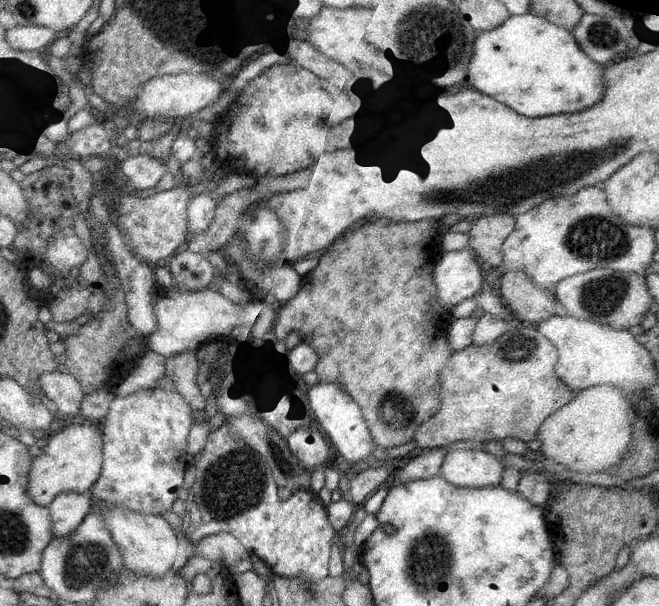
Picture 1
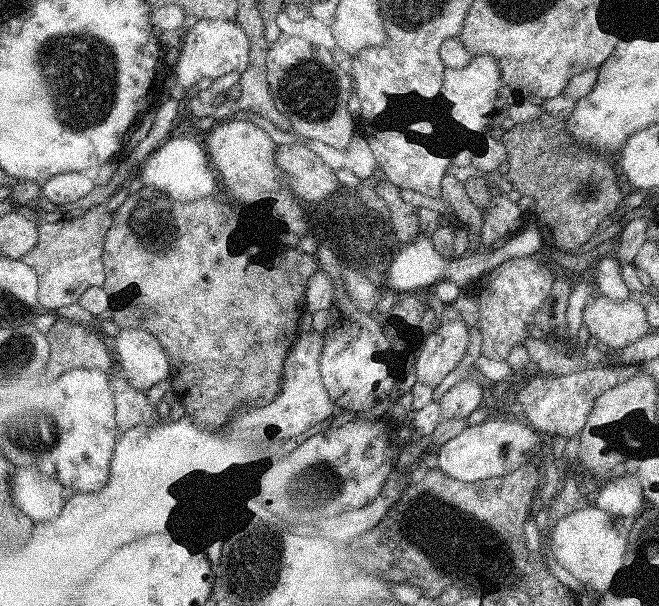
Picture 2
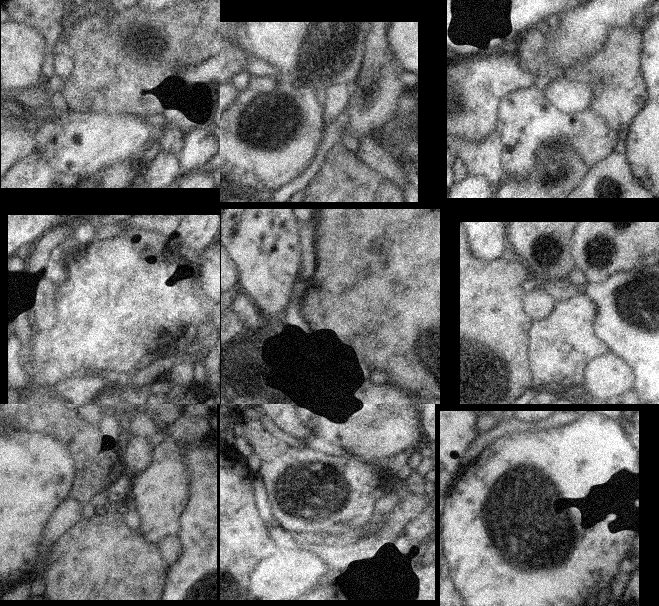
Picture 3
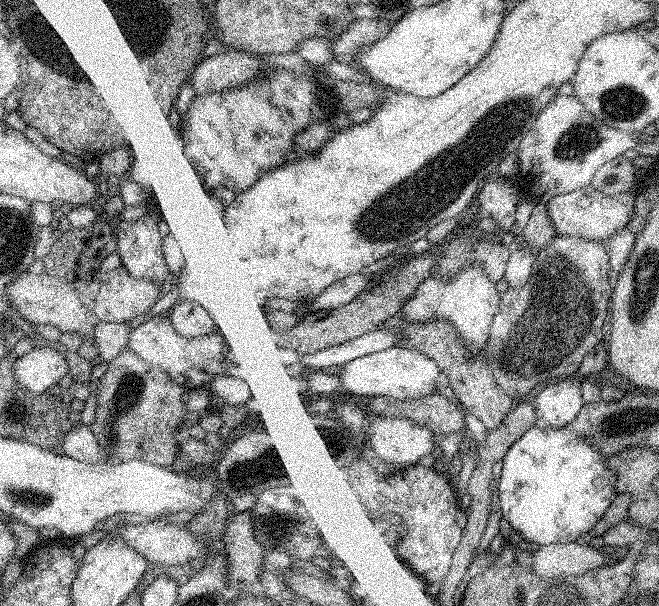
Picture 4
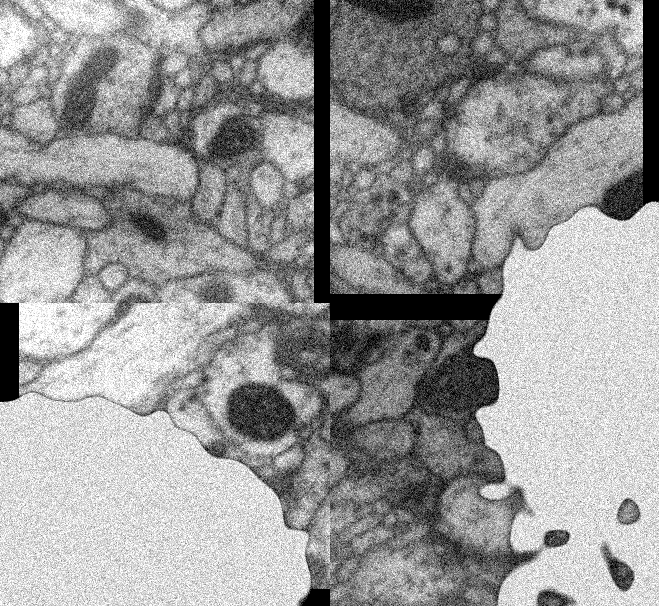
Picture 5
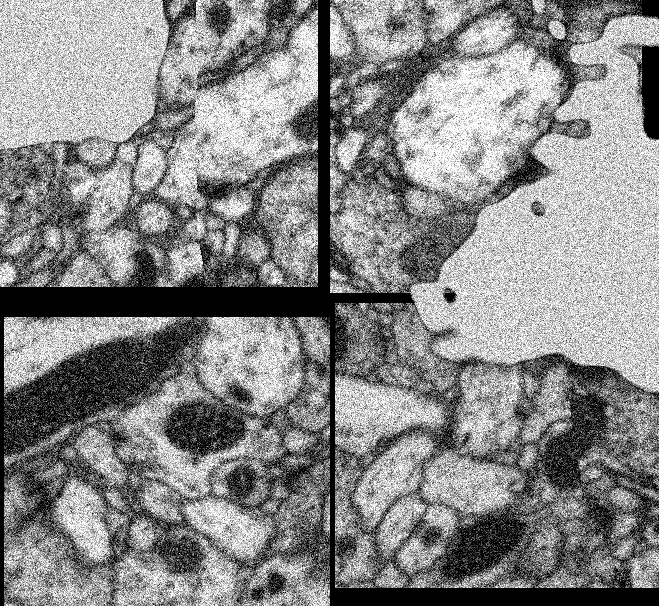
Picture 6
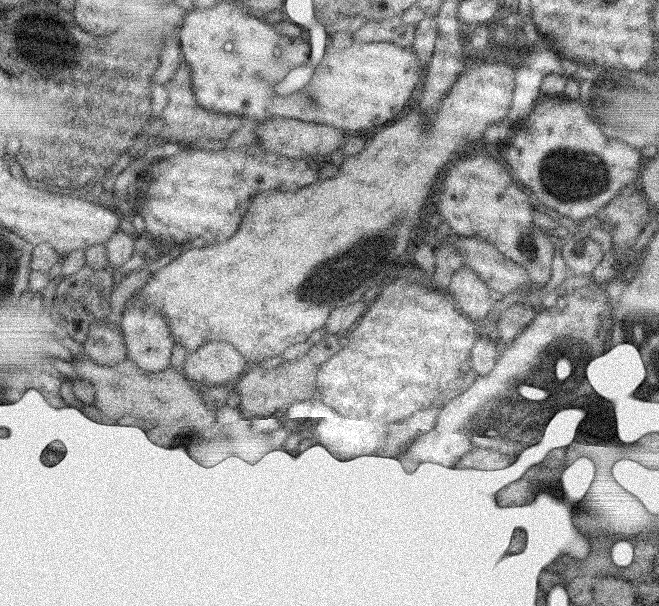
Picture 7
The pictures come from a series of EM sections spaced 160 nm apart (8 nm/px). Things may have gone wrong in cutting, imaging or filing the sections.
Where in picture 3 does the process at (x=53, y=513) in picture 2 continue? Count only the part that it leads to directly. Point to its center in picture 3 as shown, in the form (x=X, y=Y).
(x=569, y=96)

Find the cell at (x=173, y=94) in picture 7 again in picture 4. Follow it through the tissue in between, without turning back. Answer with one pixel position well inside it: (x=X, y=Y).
(x=268, y=22)

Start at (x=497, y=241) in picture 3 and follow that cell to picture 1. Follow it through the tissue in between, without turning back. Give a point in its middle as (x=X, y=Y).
(x=458, y=278)

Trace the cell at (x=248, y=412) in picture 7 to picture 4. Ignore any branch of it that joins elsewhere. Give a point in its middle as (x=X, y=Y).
(x=319, y=331)

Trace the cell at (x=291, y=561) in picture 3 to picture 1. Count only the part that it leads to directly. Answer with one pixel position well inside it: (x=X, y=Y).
(x=151, y=546)

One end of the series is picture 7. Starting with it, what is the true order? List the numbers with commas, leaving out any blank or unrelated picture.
7, 5, 4, 6, 1, 2, 3

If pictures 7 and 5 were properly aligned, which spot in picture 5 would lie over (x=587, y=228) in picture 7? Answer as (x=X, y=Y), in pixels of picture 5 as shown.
(x=264, y=473)

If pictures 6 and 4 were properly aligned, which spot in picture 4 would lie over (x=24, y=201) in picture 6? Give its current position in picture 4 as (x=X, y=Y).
(x=75, y=281)

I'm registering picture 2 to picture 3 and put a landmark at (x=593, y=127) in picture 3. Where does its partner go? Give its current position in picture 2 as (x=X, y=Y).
(x=18, y=445)

